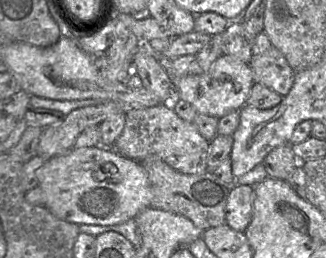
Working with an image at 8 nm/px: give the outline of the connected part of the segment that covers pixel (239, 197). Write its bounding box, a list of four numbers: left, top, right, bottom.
[226,185,253,232]

